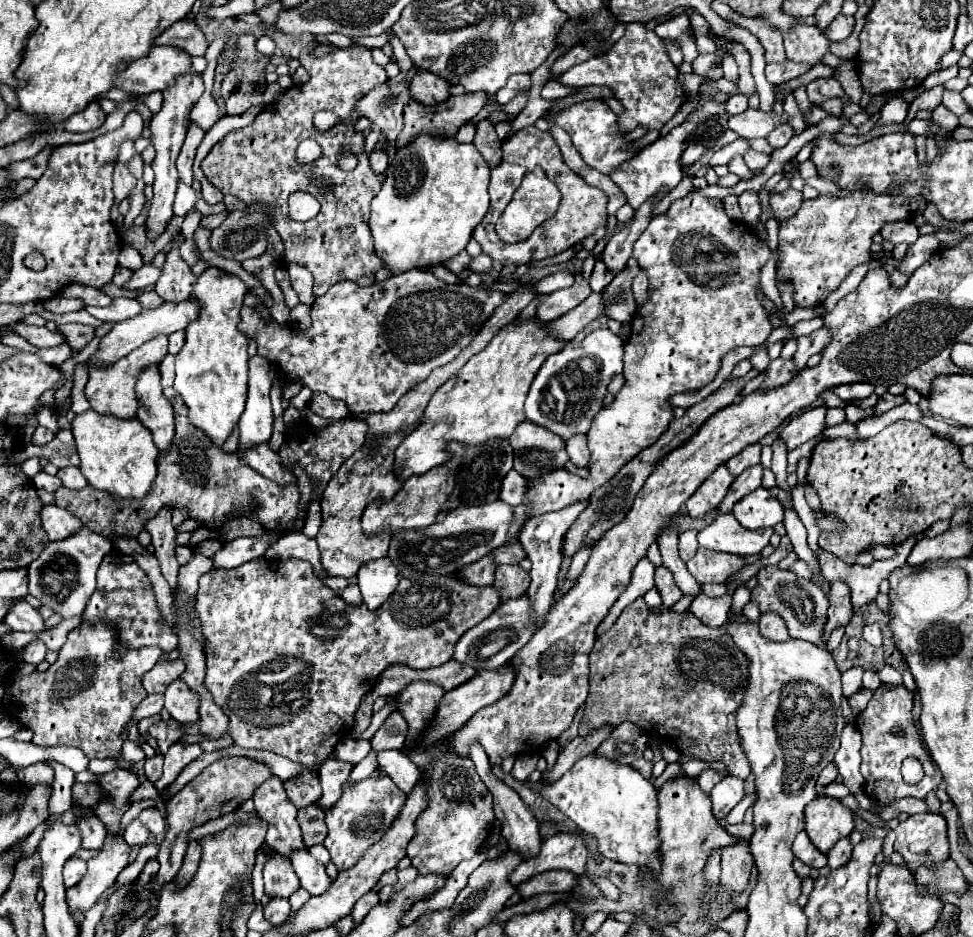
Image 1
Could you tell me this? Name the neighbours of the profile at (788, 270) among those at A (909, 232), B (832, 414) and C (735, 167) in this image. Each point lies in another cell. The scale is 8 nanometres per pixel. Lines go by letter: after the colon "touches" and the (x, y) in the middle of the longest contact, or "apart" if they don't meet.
A: touches (894, 220)
B: apart
C: apart

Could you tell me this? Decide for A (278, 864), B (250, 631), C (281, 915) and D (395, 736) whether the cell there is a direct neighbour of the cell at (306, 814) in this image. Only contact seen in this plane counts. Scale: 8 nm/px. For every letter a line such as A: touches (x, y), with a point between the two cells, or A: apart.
A: apart
B: touches (307, 805)
C: apart
D: apart

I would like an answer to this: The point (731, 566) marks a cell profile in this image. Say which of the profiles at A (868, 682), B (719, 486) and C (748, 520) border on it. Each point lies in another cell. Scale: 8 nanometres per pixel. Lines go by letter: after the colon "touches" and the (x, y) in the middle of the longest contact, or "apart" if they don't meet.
A: apart
B: apart
C: apart

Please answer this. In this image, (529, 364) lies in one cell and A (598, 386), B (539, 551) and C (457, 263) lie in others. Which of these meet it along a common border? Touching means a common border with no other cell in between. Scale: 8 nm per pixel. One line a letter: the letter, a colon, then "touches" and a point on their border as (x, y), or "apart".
A: touches (534, 377)
B: apart
C: apart

